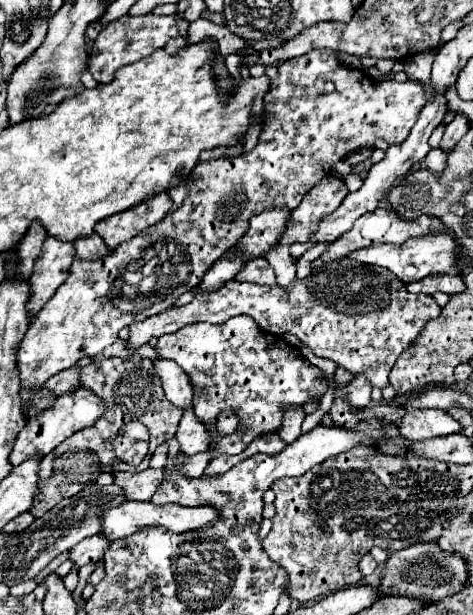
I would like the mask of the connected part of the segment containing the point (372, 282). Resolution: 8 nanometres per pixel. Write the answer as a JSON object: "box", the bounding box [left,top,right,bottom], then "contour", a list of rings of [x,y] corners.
{"box":[129,257,441,389],"contour":[[[343,257],[323,263],[309,277],[297,279],[289,287],[231,281],[227,289],[219,289],[219,293],[211,293],[203,301],[193,299],[183,307],[167,309],[147,321],[129,325],[129,347],[137,349],[151,337],[173,333],[191,323],[209,321],[215,325],[243,313],[253,317],[263,331],[275,335],[293,333],[317,357],[331,359],[353,375],[363,375],[371,387],[385,389],[397,357],[417,341],[427,321],[439,317],[441,307],[431,295],[409,293],[407,285],[389,269]]]}

